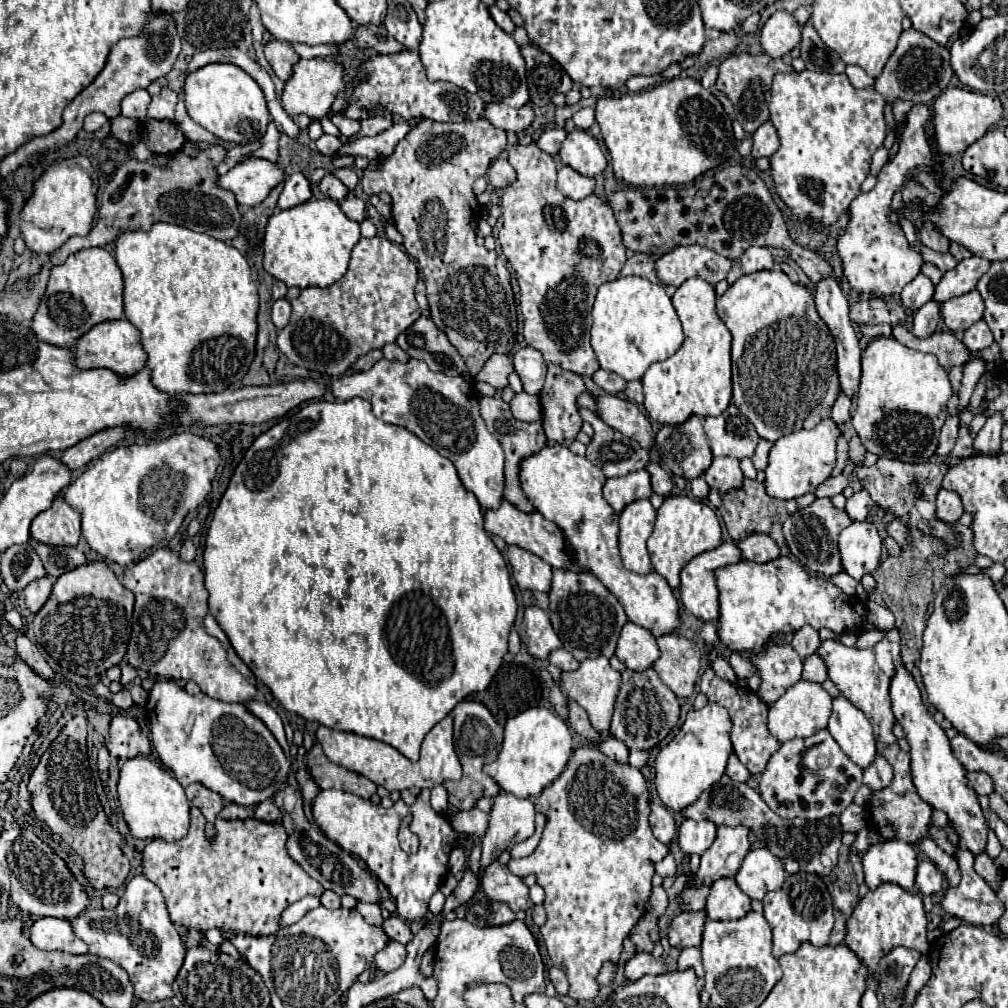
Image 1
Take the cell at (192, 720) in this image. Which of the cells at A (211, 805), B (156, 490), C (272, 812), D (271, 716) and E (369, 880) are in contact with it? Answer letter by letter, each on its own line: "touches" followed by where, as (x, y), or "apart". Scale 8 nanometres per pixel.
A: touches (207, 788)
B: apart
C: touches (263, 800)
D: touches (268, 729)
E: touches (278, 790)

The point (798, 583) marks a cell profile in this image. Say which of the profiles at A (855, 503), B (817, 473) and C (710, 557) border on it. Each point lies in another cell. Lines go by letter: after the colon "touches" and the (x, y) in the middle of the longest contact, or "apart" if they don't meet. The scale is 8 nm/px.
A: apart
B: apart
C: touches (717, 587)

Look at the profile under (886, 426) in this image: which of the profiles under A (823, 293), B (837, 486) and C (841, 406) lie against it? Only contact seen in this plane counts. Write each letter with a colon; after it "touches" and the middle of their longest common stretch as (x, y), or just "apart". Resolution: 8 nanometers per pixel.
A: touches (860, 374)
B: apart
C: touches (852, 408)

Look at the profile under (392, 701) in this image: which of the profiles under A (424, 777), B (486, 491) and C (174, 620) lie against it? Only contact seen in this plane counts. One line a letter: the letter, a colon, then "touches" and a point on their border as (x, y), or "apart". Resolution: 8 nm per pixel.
A: touches (387, 742)
B: touches (421, 440)
C: touches (206, 589)

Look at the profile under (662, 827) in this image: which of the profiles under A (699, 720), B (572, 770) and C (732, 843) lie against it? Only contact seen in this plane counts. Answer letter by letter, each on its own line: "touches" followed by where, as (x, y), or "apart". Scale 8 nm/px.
A: touches (667, 807)
B: touches (651, 827)
C: apart

